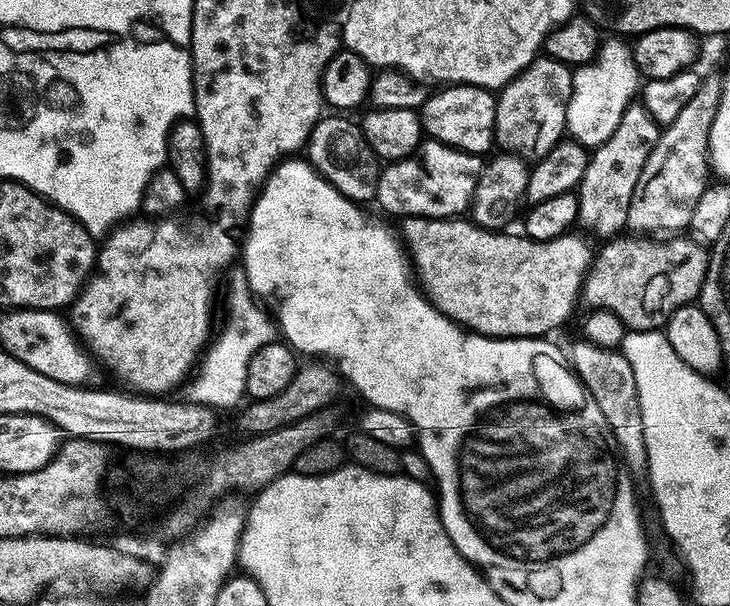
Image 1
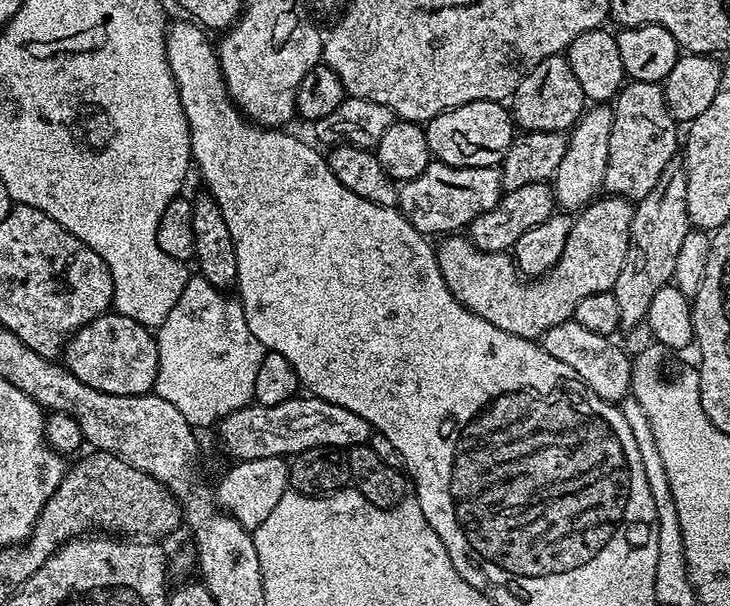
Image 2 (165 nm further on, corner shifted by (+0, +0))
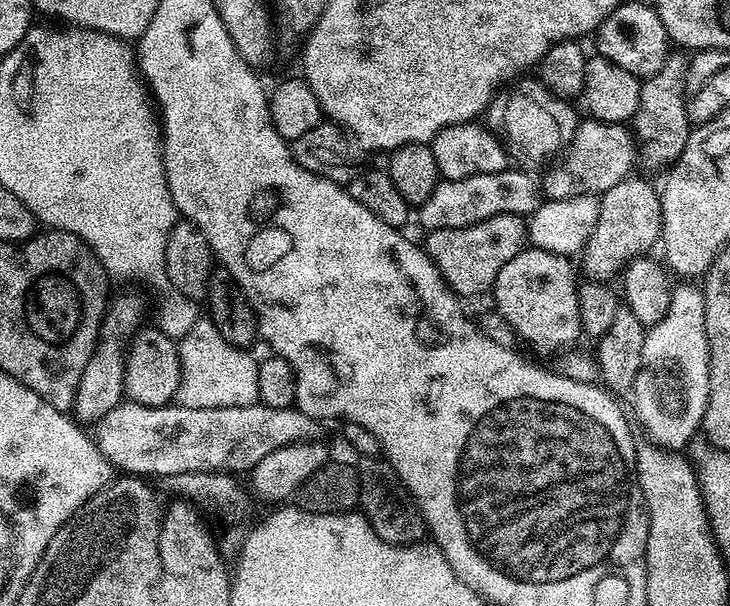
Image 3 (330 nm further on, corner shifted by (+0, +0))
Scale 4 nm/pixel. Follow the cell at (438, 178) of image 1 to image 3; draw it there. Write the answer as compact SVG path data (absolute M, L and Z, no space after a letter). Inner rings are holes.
M509 170L506 172L495 172L494 174L474 174L470 178L458 178L457 180L441 179L436 189L426 198L424 204L419 205L420 224L424 230L442 230L443 228L461 228L482 222L491 216L497 216L499 212L509 212L527 217L542 203L542 188L532 176L524 172Z

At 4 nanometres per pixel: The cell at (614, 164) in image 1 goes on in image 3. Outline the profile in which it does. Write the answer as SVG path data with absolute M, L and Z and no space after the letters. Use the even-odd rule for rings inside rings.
M669 55L667 62L640 85L638 110L630 121L630 132L634 137L638 160L648 168L667 169L675 164L688 141L690 121L684 105L684 76L688 72L688 60L685 57Z

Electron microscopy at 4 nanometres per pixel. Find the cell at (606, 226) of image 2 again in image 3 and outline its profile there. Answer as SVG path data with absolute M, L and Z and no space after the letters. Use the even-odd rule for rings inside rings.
M629 178L610 186L599 197L598 222L590 234L579 257L579 267L584 267L583 275L590 280L612 282L623 273L631 260L643 257L652 247L657 247L662 236L664 219L660 205L660 192L648 180Z

